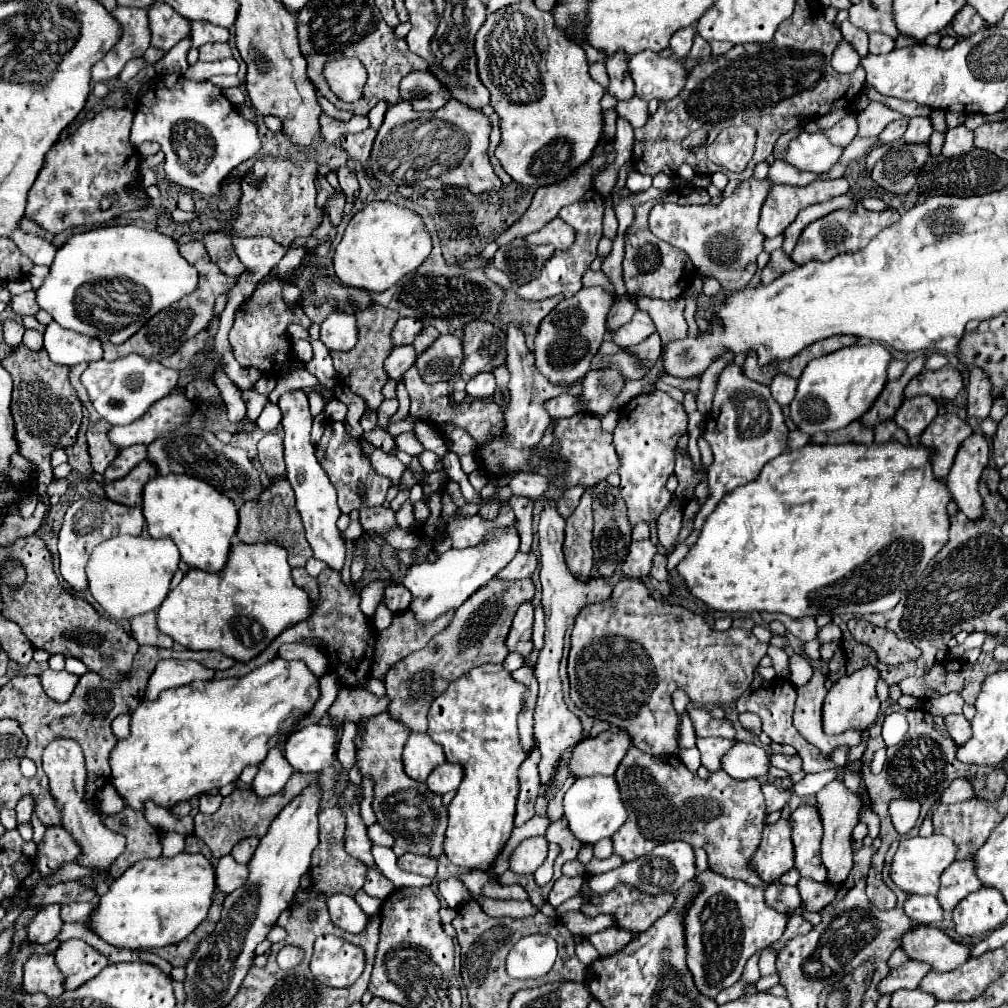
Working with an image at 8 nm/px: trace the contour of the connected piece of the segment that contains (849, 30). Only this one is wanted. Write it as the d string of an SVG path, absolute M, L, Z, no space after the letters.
M843 21L841 23L841 33L843 37L847 39L847 43L859 53L859 57L865 57L869 51L867 51L867 33L855 25L851 25L849 21Z

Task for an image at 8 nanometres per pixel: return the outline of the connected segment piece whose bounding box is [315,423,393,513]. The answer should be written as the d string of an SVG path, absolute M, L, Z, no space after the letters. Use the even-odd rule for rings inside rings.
M327 423L325 425L325 433L321 437L321 441L317 443L315 447L315 455L319 459L319 453L321 453L321 467L325 469L327 477L331 479L331 483L335 485L337 489L337 497L339 497L339 509L341 513L349 513L353 509L359 509L359 505L363 503L361 501L361 495L357 493L357 487L363 483L365 485L365 503L367 505L383 505L385 503L385 497L387 497L387 491L389 487L393 485L389 477L383 477L383 475L377 475L369 457L363 455L363 447L361 447L361 439L357 437L351 437L345 429L335 429L333 423Z

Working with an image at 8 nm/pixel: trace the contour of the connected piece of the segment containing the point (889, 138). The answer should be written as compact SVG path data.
M901 117L901 119L897 119L897 121L891 121L891 123L883 129L881 135L879 135L879 139L881 139L883 143L893 143L893 141L897 141L897 139L903 137L905 129L907 129L907 119Z

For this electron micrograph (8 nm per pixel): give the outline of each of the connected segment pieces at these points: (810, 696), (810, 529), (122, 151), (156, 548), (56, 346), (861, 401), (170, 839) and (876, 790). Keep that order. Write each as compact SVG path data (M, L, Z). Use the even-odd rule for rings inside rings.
M813 661L811 665L813 677L803 687L797 689L793 725L809 743L819 747L821 753L829 757L829 753L839 745L859 745L861 737L857 731L847 731L843 735L825 735L821 725L821 707L827 695L825 689L827 671L823 671L823 665L819 661Z
M845 443L845 445L805 445L797 451L785 451L779 457L765 463L759 477L747 485L741 485L739 489L731 491L723 501L719 501L719 507L705 519L703 529L695 541L695 545L689 549L685 559L677 565L679 577L685 581L685 587L691 595L707 603L715 611L723 613L751 613L751 611L769 611L769 613L785 613L789 617L803 617L803 615L841 615L841 613L885 613L893 609L899 603L901 593L913 585L929 561L941 551L941 547L947 543L949 537L949 515L947 515L947 503L951 499L949 489L937 481L937 477L931 471L929 463L931 453L923 445L901 445L901 443L883 443L883 445L857 445L857 443Z
M109 107L93 119L85 121L71 137L53 145L53 149L45 157L45 165L37 181L29 191L25 219L35 221L41 229L57 235L63 229L75 225L105 225L105 221L121 213L149 205L149 201L131 199L125 191L125 187L133 185L139 175L137 151L129 141L131 121L133 113L129 109ZM109 193L117 193L119 199L109 211L101 211L99 201Z
M117 535L95 547L87 563L89 591L113 619L131 619L155 611L169 593L169 583L179 565L179 551L171 539Z
M51 321L45 327L45 349L51 361L59 365L77 365L81 361L99 361L103 357L101 341L97 337L87 337L75 331L67 331L59 327L59 323Z
M869 343L843 347L811 361L797 383L797 395L791 401L791 419L807 435L843 429L857 421L865 411L869 411L873 401L883 391L891 359L891 353L883 345Z
M163 833L161 847L163 847L163 857L179 855L185 849L185 837L179 833Z
M897 703L895 705L889 705L885 709L885 713L881 713L875 721L875 725L869 729L871 733L871 741L867 743L867 749L863 753L863 765L861 765L861 773L863 773L863 781L867 785L867 791L869 791L869 797L873 801L873 811L881 817L881 847L877 849L877 853L873 855L873 861L871 861L871 869L869 869L869 875L867 875L867 897L869 901L877 907L877 909L893 909L895 907L895 895L893 891L881 881L881 869L883 869L883 857L886 856L889 845L895 841L895 839L901 839L901 835L895 831L893 823L891 823L891 817L889 817L889 801L891 799L897 799L897 797L903 797L903 799L913 799L913 801L919 801L921 803L921 809L923 809L923 815L939 801L943 789L959 779L959 777L971 777L973 779L973 789L975 789L975 797L979 799L987 799L987 801L995 801L1003 795L1003 785L1007 781L1007 775L1001 771L1001 765L997 767L975 767L975 765L965 765L961 763L957 757L955 757L955 751L957 751L957 745L953 743L953 739L947 735L945 727L943 727L943 717L935 717L927 711L921 711L921 709L907 709L903 711ZM893 711L899 711L907 717L907 723L909 723L909 731L905 735L905 739L895 745L895 747L889 747L887 749L887 761L885 761L885 767L879 775L873 775L869 771L869 761L873 757L873 751L881 749L883 747L883 739L881 739L881 725L883 725L883 719L885 715L893 713Z

